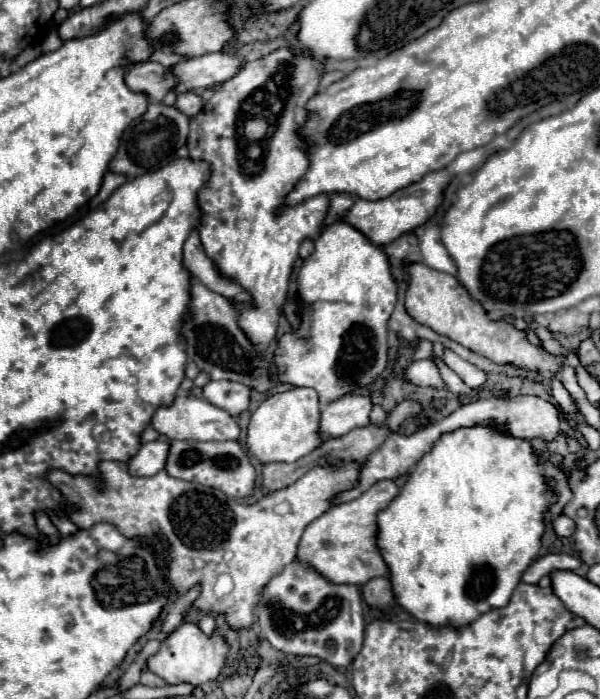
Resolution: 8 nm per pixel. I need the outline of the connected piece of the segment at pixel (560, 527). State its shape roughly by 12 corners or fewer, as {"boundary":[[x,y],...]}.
{"boundary":[[567,516],[551,520],[557,536],[571,536],[575,522]]}

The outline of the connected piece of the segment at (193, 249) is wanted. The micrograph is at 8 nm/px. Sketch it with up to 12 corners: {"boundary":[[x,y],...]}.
{"boundary":[[199,232],[183,244],[183,266],[199,282],[227,300],[249,300],[225,280],[203,252]]}

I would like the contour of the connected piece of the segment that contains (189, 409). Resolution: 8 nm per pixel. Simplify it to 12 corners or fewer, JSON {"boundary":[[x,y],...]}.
{"boundary":[[197,396],[159,406],[151,428],[169,440],[237,440],[237,422]]}

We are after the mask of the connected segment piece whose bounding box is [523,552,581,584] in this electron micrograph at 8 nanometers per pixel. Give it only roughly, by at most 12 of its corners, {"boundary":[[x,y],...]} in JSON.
{"boundary":[[549,552],[523,572],[527,584],[537,584],[553,570],[577,570],[581,560]]}

